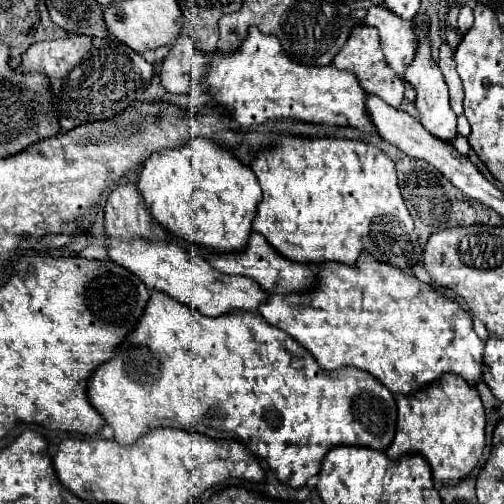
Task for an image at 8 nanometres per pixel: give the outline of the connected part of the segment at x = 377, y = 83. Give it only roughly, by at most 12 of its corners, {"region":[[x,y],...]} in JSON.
{"region":[[357,25],[333,67],[353,71],[391,107],[403,81],[387,67],[377,29]]}

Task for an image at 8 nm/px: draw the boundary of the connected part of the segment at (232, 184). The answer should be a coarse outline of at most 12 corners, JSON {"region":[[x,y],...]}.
{"region":[[201,137],[153,153],[155,223],[207,251],[245,249],[261,201],[249,167]]}

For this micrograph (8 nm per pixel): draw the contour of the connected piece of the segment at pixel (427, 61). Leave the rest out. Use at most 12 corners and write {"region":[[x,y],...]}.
{"region":[[427,15],[413,21],[417,55],[403,79],[417,91],[425,129],[457,135],[445,79],[431,57]]}

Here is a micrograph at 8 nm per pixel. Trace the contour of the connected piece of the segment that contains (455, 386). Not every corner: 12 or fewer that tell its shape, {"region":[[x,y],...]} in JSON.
{"region":[[443,375],[395,397],[387,457],[419,453],[435,485],[467,479],[485,449],[475,387]]}

